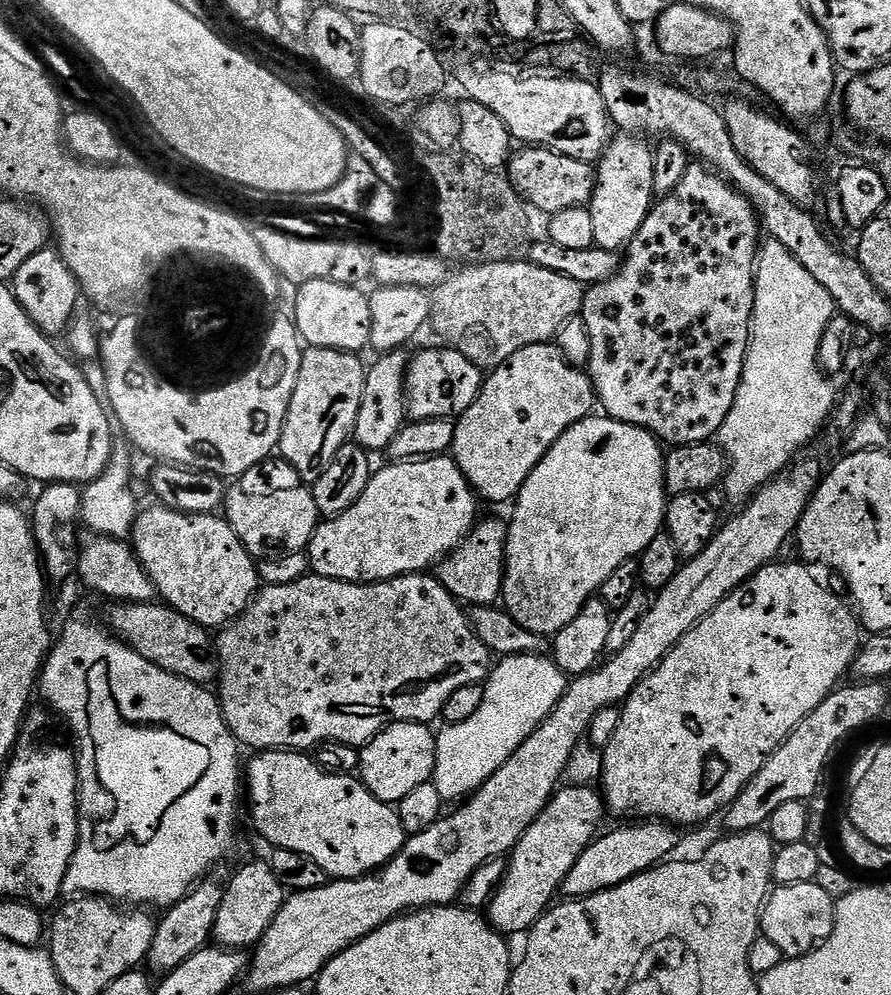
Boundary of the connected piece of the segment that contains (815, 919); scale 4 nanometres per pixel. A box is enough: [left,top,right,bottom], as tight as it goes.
[760,882,836,958]

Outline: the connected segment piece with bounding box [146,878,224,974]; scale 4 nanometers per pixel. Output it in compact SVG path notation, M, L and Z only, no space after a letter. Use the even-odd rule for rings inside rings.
M208 878L197 884L179 902L167 909L159 917L154 942L148 951L147 967L153 973L167 974L178 966L182 966L182 962L186 962L186 958L190 958L198 950L202 950L212 936L214 918L218 918L218 906L222 906L223 897L223 887L219 883L216 885L212 878Z

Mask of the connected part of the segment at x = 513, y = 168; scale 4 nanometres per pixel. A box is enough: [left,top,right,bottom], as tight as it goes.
[506,146,596,214]

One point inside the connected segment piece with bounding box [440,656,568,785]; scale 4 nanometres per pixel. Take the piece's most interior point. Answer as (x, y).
(520, 692)

